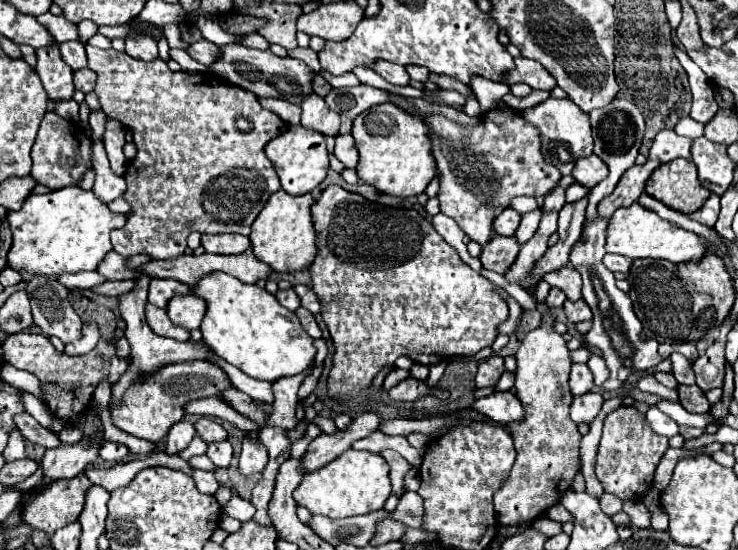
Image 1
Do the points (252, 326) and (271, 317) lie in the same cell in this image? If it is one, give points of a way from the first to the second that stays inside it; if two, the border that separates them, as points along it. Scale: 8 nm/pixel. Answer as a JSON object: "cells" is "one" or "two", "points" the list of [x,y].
{"cells":"one","points":[[261,318]]}

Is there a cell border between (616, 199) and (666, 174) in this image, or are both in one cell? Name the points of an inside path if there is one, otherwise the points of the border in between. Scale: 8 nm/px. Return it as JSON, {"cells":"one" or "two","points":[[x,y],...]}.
{"cells":"two","points":[[644,194],[645,185],[647,184],[649,177],[653,174],[653,171],[656,171],[662,165],[662,163]]}

